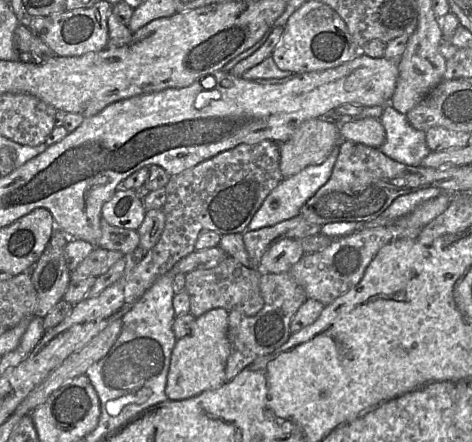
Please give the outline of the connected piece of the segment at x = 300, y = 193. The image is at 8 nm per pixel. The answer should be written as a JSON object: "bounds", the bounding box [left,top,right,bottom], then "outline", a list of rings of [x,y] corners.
{"bounds":[247,137,342,231],"outline":[[[340,137],[340,141],[335,145],[328,158],[322,164],[307,166],[299,173],[284,178],[264,200],[263,204],[249,223],[247,230],[255,231],[264,227],[270,227],[282,221],[299,216],[300,210],[307,200],[309,200],[330,179],[339,155],[339,144],[341,141],[342,139]]]}

